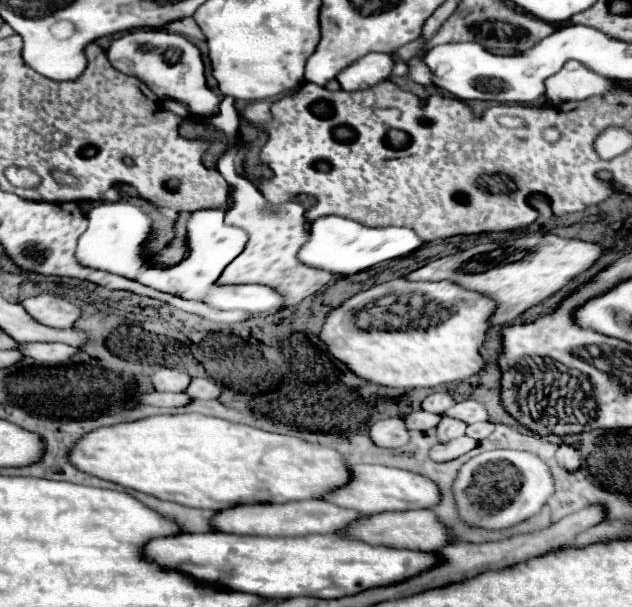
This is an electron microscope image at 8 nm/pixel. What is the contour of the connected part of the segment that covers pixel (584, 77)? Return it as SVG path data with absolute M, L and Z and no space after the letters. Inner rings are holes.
M570 61L564 63L554 77L546 79L546 99L552 105L560 105L564 101L580 101L592 95L602 95L612 87L616 87L616 83L610 79L604 79L588 71L584 65Z

